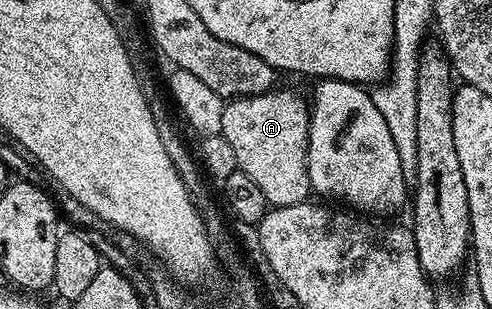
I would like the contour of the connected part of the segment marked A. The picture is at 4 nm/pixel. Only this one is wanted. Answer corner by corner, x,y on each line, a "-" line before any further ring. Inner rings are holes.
272,89
259,95
245,95
230,100
223,108
221,133
229,141
239,170
249,177
265,193
271,207
288,207
304,202
312,194
311,182
307,176
307,128
309,126
309,103
295,91

